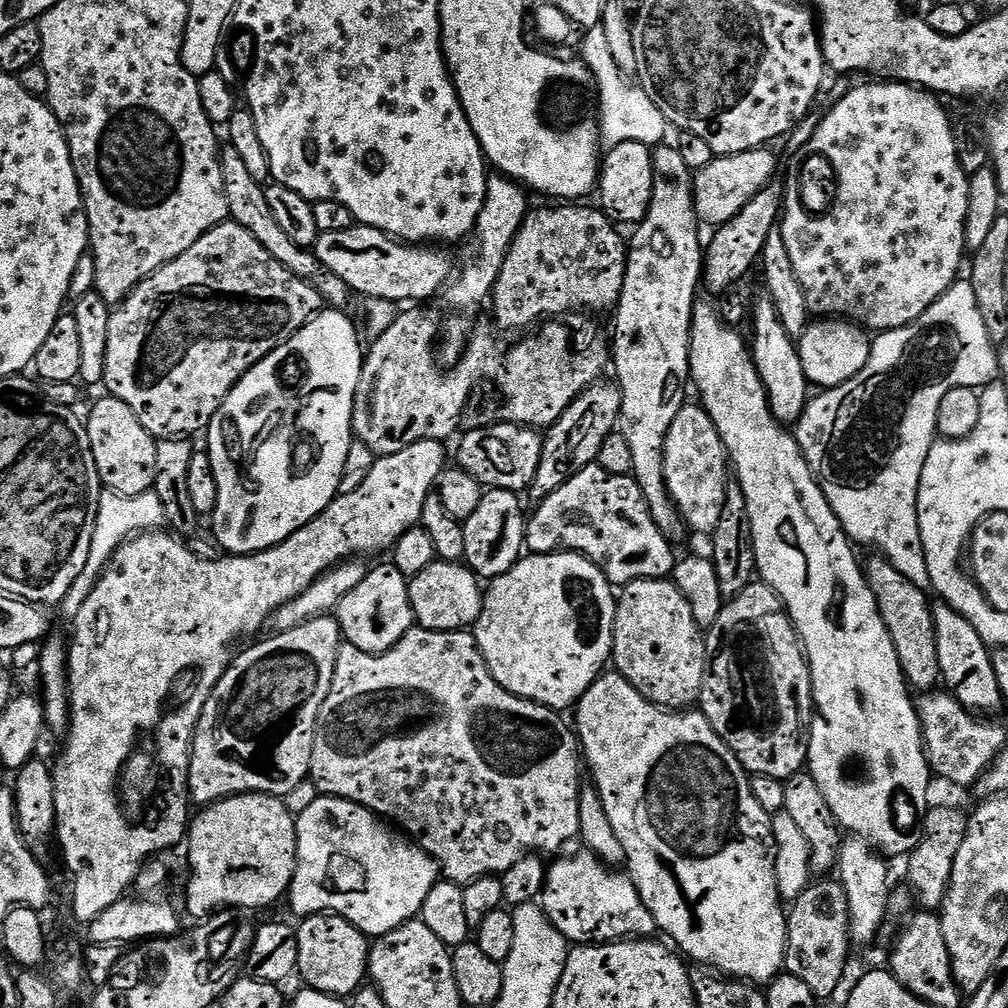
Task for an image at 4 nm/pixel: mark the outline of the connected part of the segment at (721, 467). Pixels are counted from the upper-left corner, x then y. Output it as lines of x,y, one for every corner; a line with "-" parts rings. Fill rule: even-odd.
685,403
682,410
678,410
678,418
674,418
674,426
664,439
664,481
672,501
680,512
685,525
696,532
710,534
718,526
718,518
722,514
722,506
726,502
726,490
730,483
730,456
724,451
724,443
710,418
710,414
699,403

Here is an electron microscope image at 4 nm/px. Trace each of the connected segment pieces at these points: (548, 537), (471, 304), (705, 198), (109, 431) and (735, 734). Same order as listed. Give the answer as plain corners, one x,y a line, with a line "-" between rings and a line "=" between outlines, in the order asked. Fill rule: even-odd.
591,464
581,472
573,472
568,481
554,490
554,494
539,501
535,507
536,513
533,516
531,513
526,524
526,548
529,553
578,552
593,560
613,586
623,586
635,580
671,577
678,559
677,553
672,553
673,545
664,537
662,530
658,530
635,476
610,474
602,470
599,464
=
492,174
486,186
486,202
482,214
478,214
476,231
467,241
468,249
464,252
464,265
459,265
454,279
447,285
448,304
456,312
472,312
480,303
492,295
492,288
500,273
502,262
510,250
513,238
518,234
522,222
528,217
529,193
514,180
503,174
-
460,272
460,273
459,273
-
456,280
456,281
455,281
=
771,147
752,148
749,152
733,156
718,156
713,158
705,168
699,169
694,176
694,195
696,197
696,214
701,225
719,226
730,222
769,184
773,183
776,172
776,156
=
107,394
101,396
88,416
86,412
90,450
94,454
94,466
98,466
101,485
123,498
153,491
158,470
157,437
150,435
146,426
138,422
138,414
134,414
126,402
=
754,582
725,603
718,622
706,632
708,666
698,701
699,711
726,742
745,772
786,781
808,763
808,738
814,719
812,675
800,636
788,617
784,603
766,583

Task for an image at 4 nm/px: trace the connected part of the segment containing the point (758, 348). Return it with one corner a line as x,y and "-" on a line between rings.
760,294
756,304
754,300
751,305
751,324
750,351
758,374
762,378
762,386
768,395
770,410
781,424
795,425
810,399
810,385
806,378
806,370
802,370
802,358
797,341
790,334
786,334
786,326
782,326
782,318
778,318
778,310
774,308
774,302
767,294

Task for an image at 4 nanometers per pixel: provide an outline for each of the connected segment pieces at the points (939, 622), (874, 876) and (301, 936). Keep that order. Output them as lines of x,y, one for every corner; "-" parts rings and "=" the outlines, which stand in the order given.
943,602
932,604
932,617
934,618
934,634
938,642
939,675
944,675
943,687
952,697
963,706
976,714
992,714
1005,703
998,686
998,674
994,674
992,665
992,652
988,645
978,638
974,626
962,618
=
848,838
841,843
838,861
838,879
846,890
850,906
850,934
852,944
868,944
876,936
876,931
883,926
888,916
888,864
881,853
866,840
=
331,914
306,916
299,923
296,928
298,938
296,972
304,979
303,983
327,996
341,998
355,996
368,976
369,937
359,932
346,918

